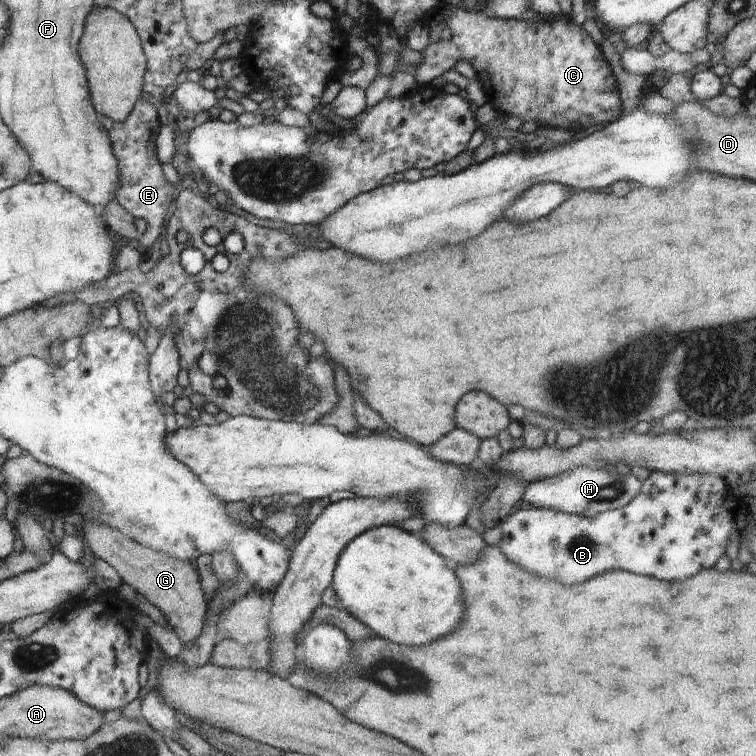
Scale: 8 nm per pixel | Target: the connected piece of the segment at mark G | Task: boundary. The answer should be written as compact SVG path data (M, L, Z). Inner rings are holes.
M85 522L83 528L82 537L88 542L93 555L106 561L116 570L123 583L130 585L136 593L160 610L182 646L194 642L202 634L208 622L209 603L204 598L196 565L162 552L154 552L152 548L126 538L120 530L104 524Z

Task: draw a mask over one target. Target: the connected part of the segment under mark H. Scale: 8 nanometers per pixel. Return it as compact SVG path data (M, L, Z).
M576 466L557 476L528 483L524 490L522 505L550 508L570 515L582 514L588 510L588 514L594 516L596 513L624 508L636 497L641 488L642 480L633 474L613 474L590 466Z

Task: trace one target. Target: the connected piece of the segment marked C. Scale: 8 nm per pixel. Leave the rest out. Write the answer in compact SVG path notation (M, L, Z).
M450 4L447 10L445 22L452 31L452 38L431 41L424 48L424 60L416 66L415 81L418 85L430 83L435 74L443 74L454 68L456 62L465 61L474 68L487 103L492 104L497 115L502 114L505 118L514 116L524 118L525 122L536 120L538 124L544 124L538 127L569 129L574 128L574 124L586 127L593 123L608 125L623 115L624 102L610 70L611 65L584 28L568 22L571 19L569 14L538 15L535 20L502 20L454 4Z

